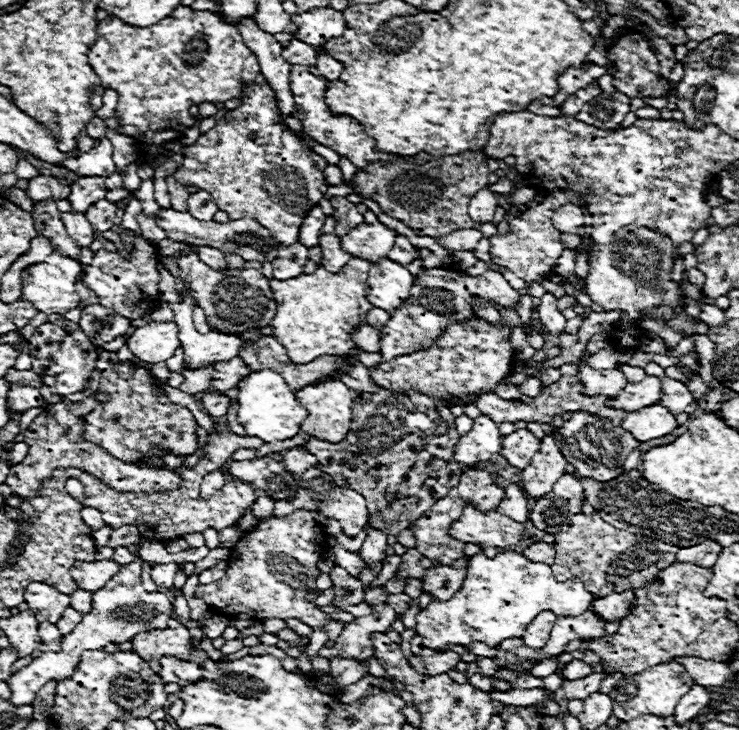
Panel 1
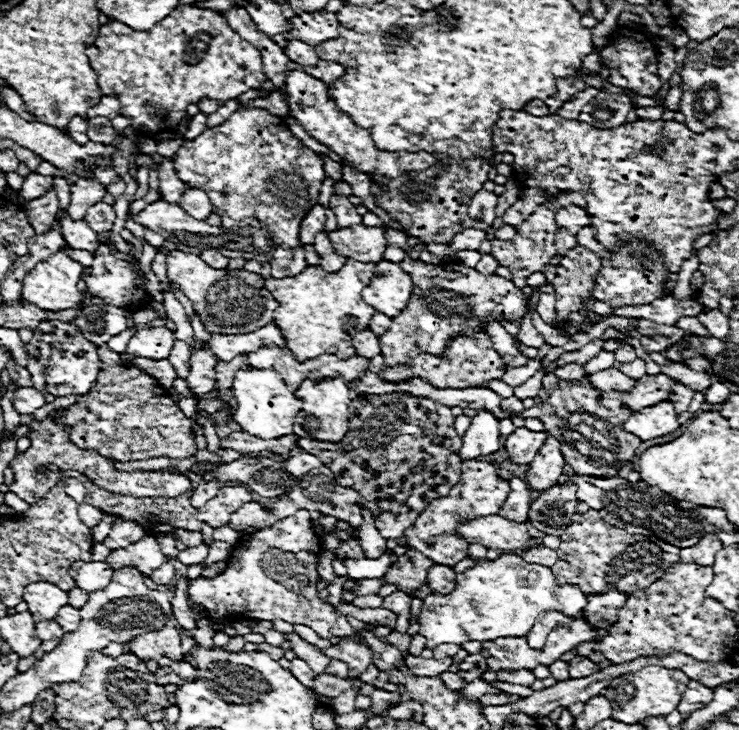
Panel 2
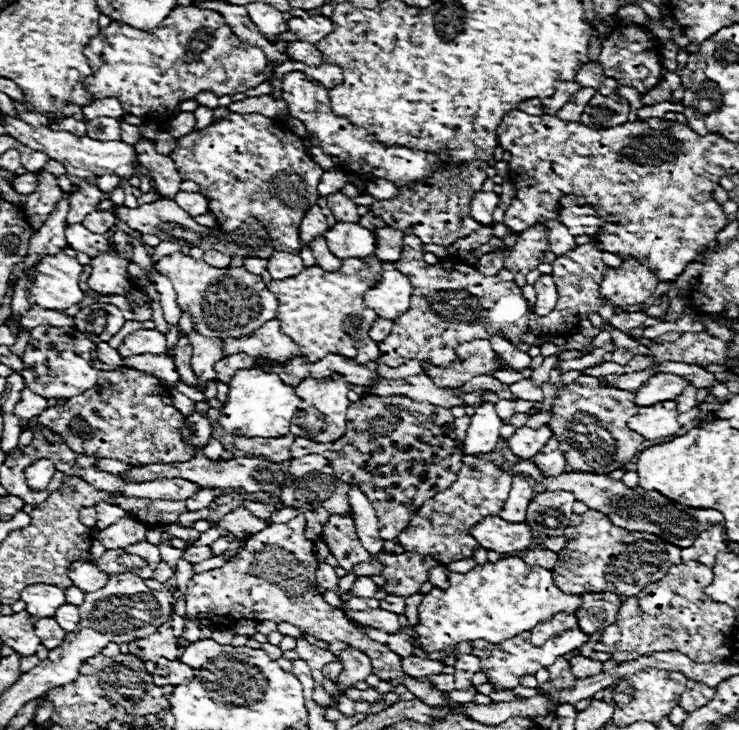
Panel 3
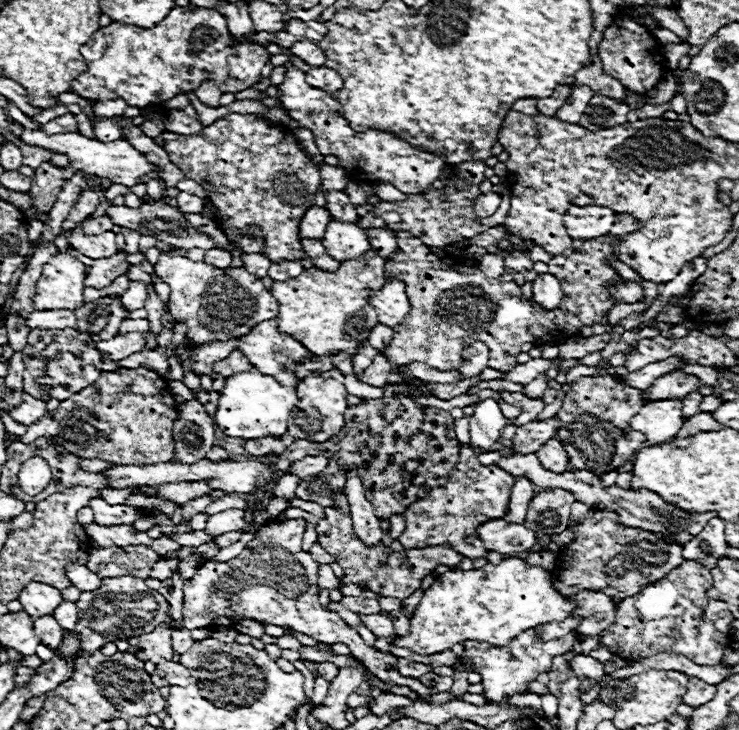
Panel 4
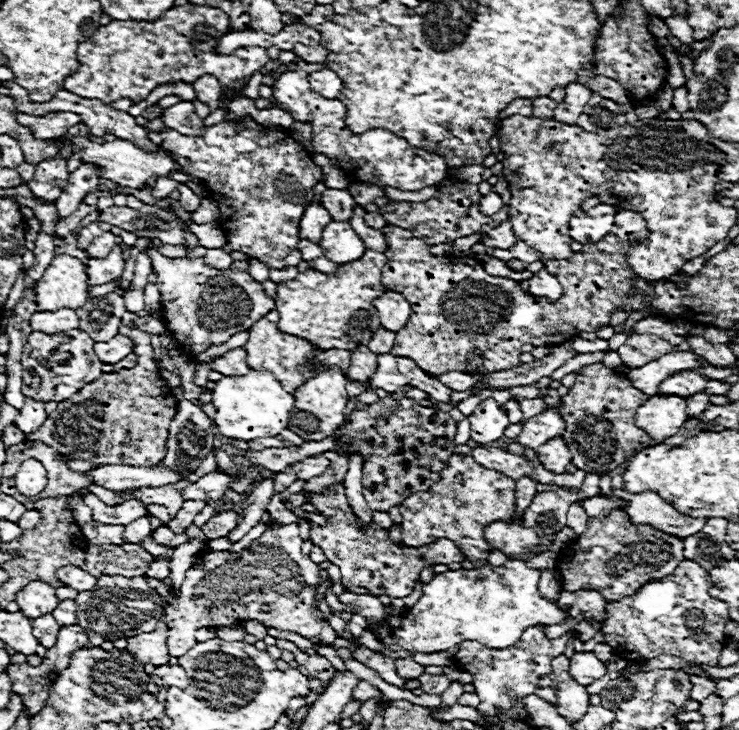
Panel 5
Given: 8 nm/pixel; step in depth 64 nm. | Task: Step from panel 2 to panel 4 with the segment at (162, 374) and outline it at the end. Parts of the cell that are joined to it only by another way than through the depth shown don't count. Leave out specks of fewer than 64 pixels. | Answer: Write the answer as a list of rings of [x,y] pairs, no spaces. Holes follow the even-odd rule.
[[[156,350],[136,352],[136,354],[128,356],[128,358],[122,360],[122,362],[104,362],[102,368],[110,372],[110,370],[118,370],[118,368],[138,368],[138,366],[142,366],[142,364],[150,366],[150,368],[152,368],[154,372],[158,372],[158,374],[164,374],[164,372],[170,370],[166,358],[164,358],[160,352],[156,352]]]

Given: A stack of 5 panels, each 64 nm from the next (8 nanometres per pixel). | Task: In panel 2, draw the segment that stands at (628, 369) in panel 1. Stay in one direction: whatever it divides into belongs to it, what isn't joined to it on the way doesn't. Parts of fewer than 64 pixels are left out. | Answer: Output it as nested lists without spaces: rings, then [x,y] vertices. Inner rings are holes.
[[[636,358],[634,362],[628,362],[628,364],[622,364],[620,370],[624,374],[630,374],[630,378],[642,378],[642,372],[646,368],[646,362],[642,358]]]

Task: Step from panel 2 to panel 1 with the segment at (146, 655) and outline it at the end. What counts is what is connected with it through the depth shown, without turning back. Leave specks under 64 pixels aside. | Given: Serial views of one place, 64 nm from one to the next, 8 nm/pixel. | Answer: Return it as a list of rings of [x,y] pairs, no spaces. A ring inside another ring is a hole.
[[[176,624],[174,628],[164,628],[164,630],[150,630],[136,634],[132,638],[132,650],[148,660],[158,660],[160,656],[174,656],[174,658],[184,658],[188,660],[190,650],[190,634],[182,624]]]

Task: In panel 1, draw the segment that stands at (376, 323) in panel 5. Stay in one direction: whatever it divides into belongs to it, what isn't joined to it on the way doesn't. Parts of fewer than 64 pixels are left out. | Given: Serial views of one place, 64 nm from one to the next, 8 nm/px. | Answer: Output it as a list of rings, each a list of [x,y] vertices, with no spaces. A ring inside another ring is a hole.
[[[350,258],[348,264],[336,274],[318,266],[312,274],[300,274],[296,278],[288,278],[286,282],[274,282],[274,278],[270,280],[274,300],[278,302],[274,322],[270,324],[274,326],[276,340],[286,346],[294,362],[312,362],[322,354],[348,354],[342,352],[342,332],[352,334],[358,326],[366,322],[366,316],[372,310],[370,302],[364,296],[368,270],[370,262]]]

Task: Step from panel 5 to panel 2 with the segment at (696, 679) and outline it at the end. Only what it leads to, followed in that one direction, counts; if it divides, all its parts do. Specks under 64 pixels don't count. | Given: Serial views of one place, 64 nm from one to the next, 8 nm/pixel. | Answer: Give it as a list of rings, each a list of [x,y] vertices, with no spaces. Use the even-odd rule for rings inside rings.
[[[690,680],[686,692],[682,694],[682,700],[678,704],[678,710],[682,714],[692,714],[694,710],[700,710],[702,706],[706,706],[706,702],[710,702],[712,696],[714,696],[714,690],[702,686],[702,684],[694,682],[694,680]]]

